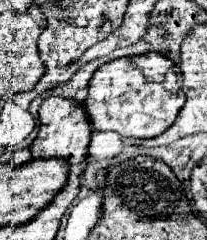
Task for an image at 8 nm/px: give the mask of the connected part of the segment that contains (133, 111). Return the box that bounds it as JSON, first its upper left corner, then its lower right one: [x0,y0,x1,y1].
[85,51,185,139]

